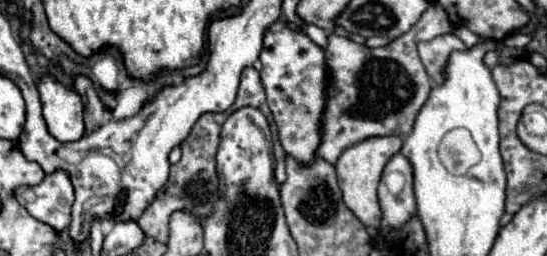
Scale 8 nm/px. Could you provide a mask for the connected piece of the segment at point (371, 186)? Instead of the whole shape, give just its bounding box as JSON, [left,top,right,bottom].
[336,136,404,228]

